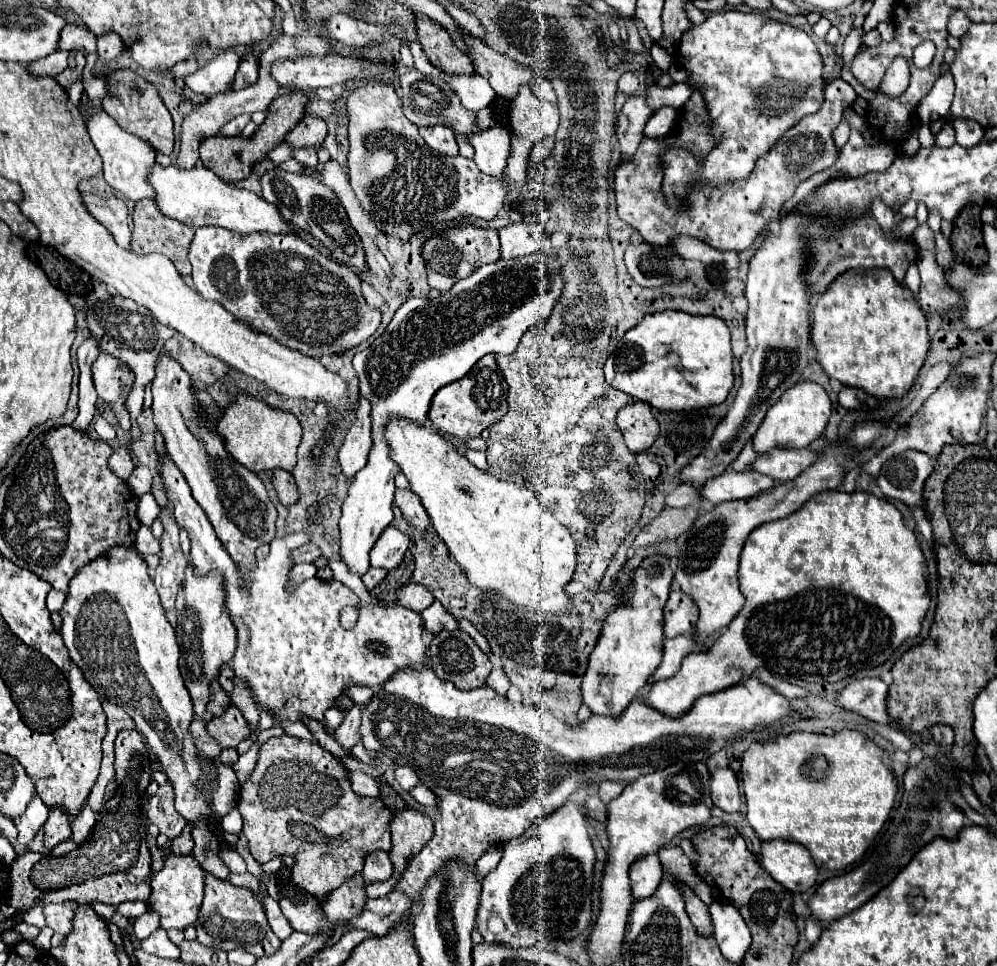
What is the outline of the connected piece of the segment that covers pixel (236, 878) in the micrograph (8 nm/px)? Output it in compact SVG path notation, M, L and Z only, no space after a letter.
M232 873L230 883L238 885L238 887L246 887L246 889L248 889L248 891L252 891L254 895L256 895L256 887L260 887L260 881L258 881L258 879L256 879L252 873L242 873L242 875Z

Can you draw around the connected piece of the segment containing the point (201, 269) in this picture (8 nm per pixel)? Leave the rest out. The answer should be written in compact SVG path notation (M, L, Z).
M198 227L190 247L190 263L198 293L202 293L206 299L218 301L236 319L248 321L252 329L268 333L284 347L296 349L308 357L344 353L366 341L382 321L380 309L370 307L360 291L360 277L348 267L310 247L298 235L268 237L268 233L252 233L252 237L240 237L220 227Z

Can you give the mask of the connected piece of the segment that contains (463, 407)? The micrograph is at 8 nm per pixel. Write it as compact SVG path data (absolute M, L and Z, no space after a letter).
M492 355L482 357L472 367L472 373L468 373L468 377L462 377L460 381L438 389L436 397L432 399L430 411L428 411L428 421L440 433L456 437L460 441L480 437L480 433L486 427L494 425L500 417L506 415L506 411L508 411L506 391L508 391L508 385L506 385L504 375L500 373L500 369L496 365L496 359Z

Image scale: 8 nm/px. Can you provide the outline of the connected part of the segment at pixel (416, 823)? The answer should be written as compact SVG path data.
M404 809L394 813L392 849L390 849L390 861L394 865L394 873L388 881L370 883L368 897L376 899L388 895L400 881L404 869L408 867L408 861L422 851L422 847L432 839L432 835L434 835L434 823L428 815L414 809Z

